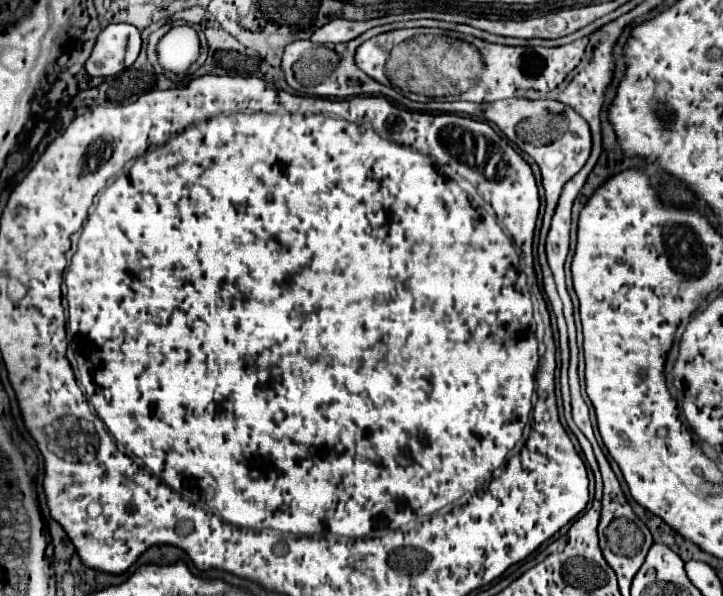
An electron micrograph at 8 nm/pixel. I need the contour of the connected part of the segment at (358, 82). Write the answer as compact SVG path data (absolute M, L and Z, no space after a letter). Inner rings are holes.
M358 36L356 40L344 42L344 44L312 44L310 40L292 42L284 48L284 56L282 56L284 80L300 96L350 98L350 96L376 94L376 96L390 98L400 106L406 106L408 100L404 96L400 96L394 88L376 84L376 80L370 80L370 76L366 76L364 72L360 72L360 68L356 68L354 52L360 44L362 44L362 36Z

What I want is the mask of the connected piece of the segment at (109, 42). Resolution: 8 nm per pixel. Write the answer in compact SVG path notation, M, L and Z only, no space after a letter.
M110 24L102 30L86 62L90 76L112 76L134 64L140 54L140 30L132 24Z

